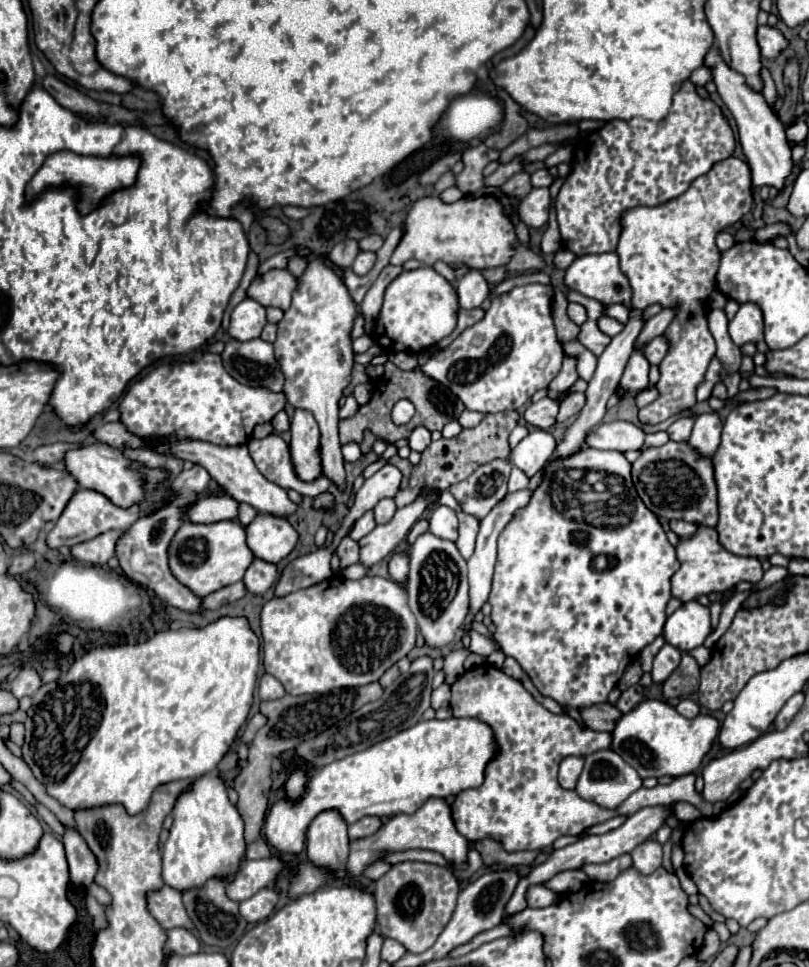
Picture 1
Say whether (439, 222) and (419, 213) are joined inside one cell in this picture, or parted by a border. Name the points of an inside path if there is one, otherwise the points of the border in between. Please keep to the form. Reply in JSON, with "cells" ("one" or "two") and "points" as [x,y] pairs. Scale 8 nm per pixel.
{"cells":"one","points":[[428,221]]}

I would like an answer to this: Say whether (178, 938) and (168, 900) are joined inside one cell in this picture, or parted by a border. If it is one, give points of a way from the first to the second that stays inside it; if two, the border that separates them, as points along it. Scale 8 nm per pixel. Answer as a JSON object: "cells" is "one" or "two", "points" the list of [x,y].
{"cells":"two","points":[[167,930],[183,928],[186,929],[188,932],[195,933]]}

